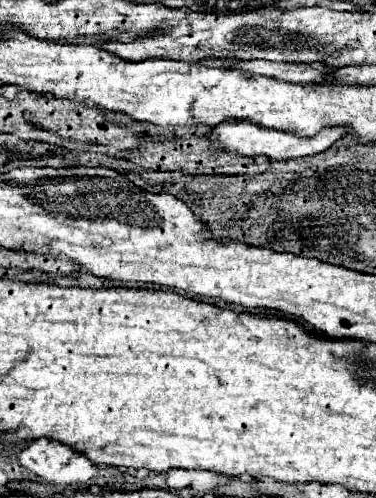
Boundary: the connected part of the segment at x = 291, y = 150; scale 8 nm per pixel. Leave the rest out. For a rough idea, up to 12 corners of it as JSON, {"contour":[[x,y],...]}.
{"contour":[[222,122],[212,142],[244,156],[290,160],[328,150],[348,134],[328,126],[316,136]]}

